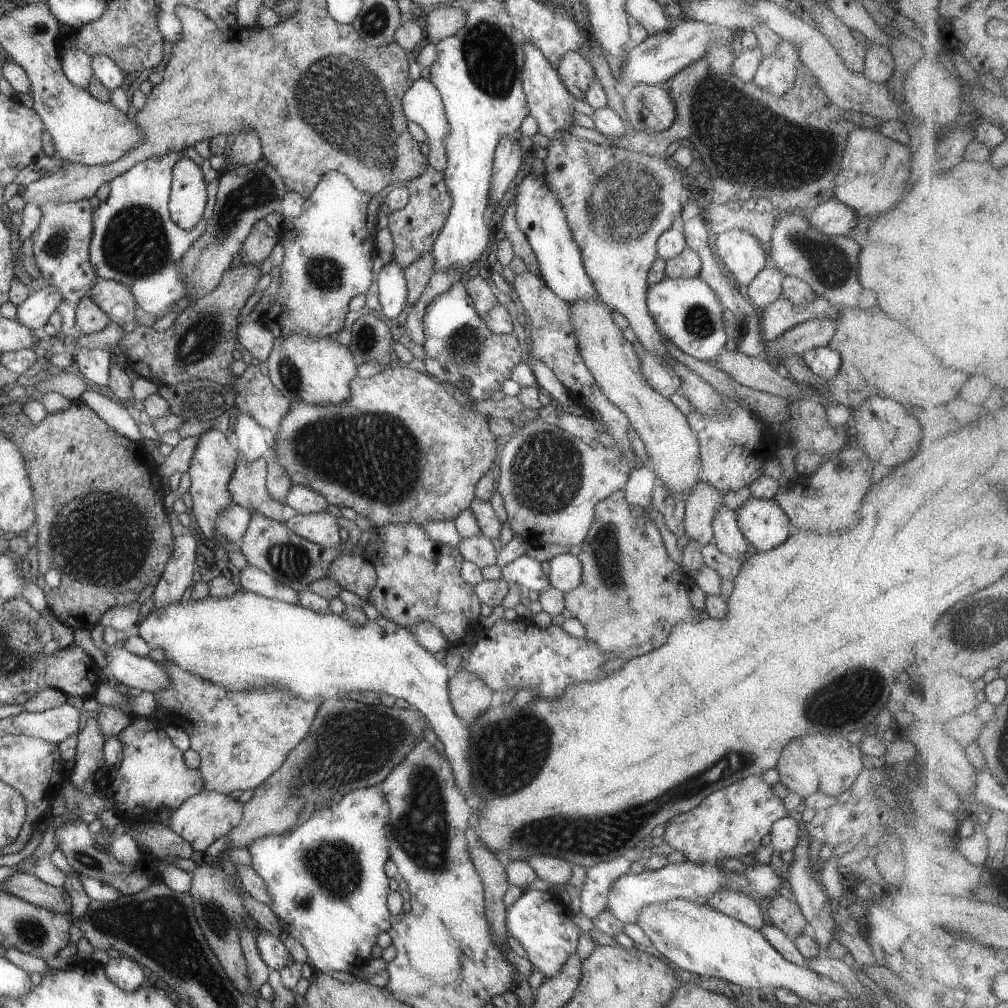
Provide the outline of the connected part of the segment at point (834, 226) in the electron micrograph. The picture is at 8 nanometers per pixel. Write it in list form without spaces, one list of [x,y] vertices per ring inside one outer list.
[[[832,198],[816,206],[809,221],[812,226],[828,236],[845,237],[858,226],[858,218],[853,208]]]

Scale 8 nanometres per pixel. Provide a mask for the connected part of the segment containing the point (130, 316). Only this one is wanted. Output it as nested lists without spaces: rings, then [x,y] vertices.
[[[99,279],[88,295],[109,317],[112,323],[126,326],[126,322],[139,320],[132,289],[121,282]]]

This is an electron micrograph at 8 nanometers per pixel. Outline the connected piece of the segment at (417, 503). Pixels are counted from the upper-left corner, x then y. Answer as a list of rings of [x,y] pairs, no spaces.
[[[401,365],[396,368],[388,366],[386,370],[371,377],[356,375],[351,380],[351,395],[349,399],[338,403],[324,403],[313,405],[310,403],[292,403],[288,412],[280,420],[278,432],[275,435],[275,452],[280,466],[285,468],[294,485],[310,487],[313,491],[320,493],[334,506],[352,508],[357,514],[366,516],[372,521],[372,528],[383,527],[390,523],[416,523],[424,524],[428,521],[452,521],[464,509],[468,509],[475,498],[475,486],[478,480],[492,468],[496,456],[497,438],[492,434],[490,424],[483,413],[465,409],[458,404],[442,387],[442,383],[436,378],[428,378],[421,367],[417,365]]]

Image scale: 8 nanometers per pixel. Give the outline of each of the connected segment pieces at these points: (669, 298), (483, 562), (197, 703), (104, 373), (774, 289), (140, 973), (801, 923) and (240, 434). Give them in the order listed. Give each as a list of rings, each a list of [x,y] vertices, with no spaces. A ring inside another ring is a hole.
[[[666,276],[648,287],[647,305],[664,337],[686,354],[708,362],[721,353],[727,339],[722,307],[716,295],[701,278],[673,279]]]
[[[484,535],[469,536],[460,539],[457,549],[464,561],[477,564],[481,569],[484,566],[496,564],[499,547],[496,540]]]
[[[166,659],[158,664],[167,670],[169,688],[154,693],[156,700],[163,711],[178,712],[186,722],[190,722],[190,728],[194,728],[192,724],[196,720],[196,732],[194,736],[190,732],[189,736],[190,748],[196,750],[201,756],[201,763],[197,769],[203,776],[205,789],[209,791],[229,795],[234,790],[245,791],[260,786],[284,764],[288,752],[296,748],[300,740],[308,734],[318,710],[316,704],[296,700],[294,696],[288,696],[288,692],[276,692],[276,688],[268,688],[268,692],[230,692],[220,686],[208,684],[209,680],[182,670]]]
[[[80,349],[76,358],[78,368],[86,380],[103,387],[109,384],[110,353],[102,349]]]
[[[767,265],[743,288],[743,292],[758,310],[763,310],[781,297],[784,277],[780,269]]]
[[[118,955],[104,965],[106,976],[123,991],[136,990],[147,983],[147,971],[133,958]]]
[[[782,894],[776,895],[769,903],[768,916],[772,925],[776,925],[789,937],[797,937],[804,932],[806,917],[799,904],[793,899],[787,899]]]
[[[240,413],[236,419],[232,440],[244,460],[253,461],[268,455],[270,447],[264,434],[266,427],[260,426],[252,415]]]

